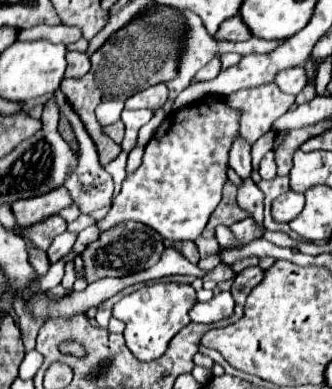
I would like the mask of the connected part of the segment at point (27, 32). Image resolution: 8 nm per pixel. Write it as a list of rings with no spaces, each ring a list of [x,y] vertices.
[[[36,25],[32,29],[24,29],[18,31],[20,41],[34,41],[34,39],[46,39],[52,43],[70,44],[82,38],[82,33],[77,27],[69,27],[65,25]]]

